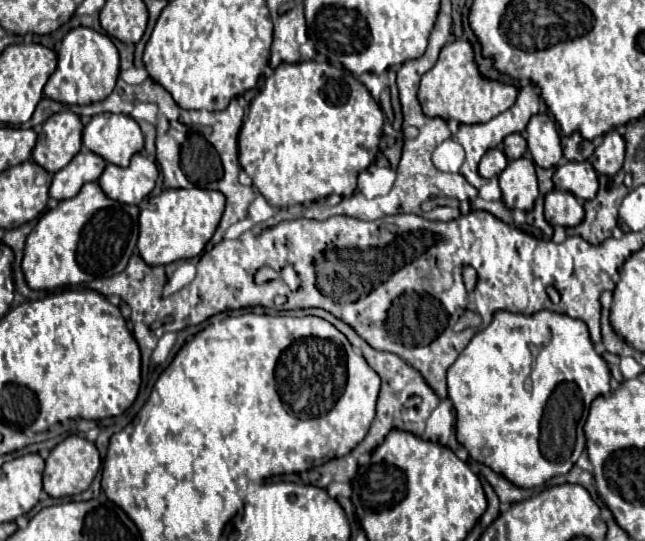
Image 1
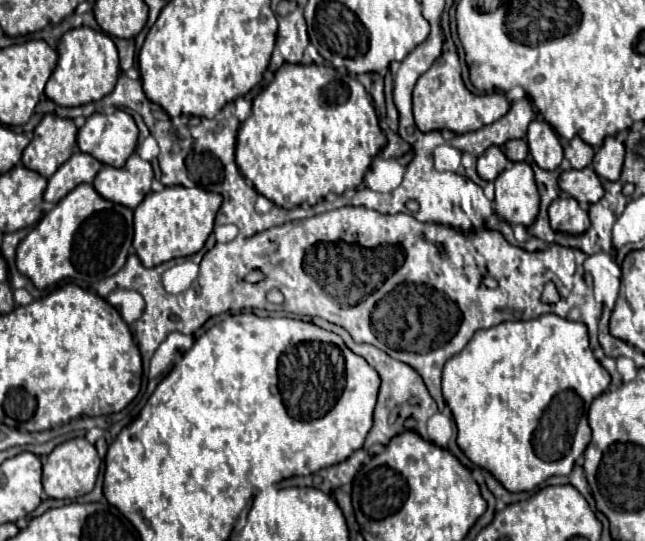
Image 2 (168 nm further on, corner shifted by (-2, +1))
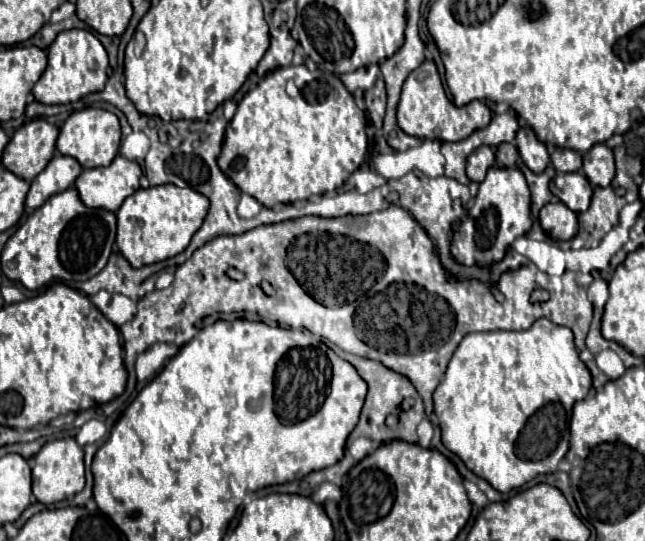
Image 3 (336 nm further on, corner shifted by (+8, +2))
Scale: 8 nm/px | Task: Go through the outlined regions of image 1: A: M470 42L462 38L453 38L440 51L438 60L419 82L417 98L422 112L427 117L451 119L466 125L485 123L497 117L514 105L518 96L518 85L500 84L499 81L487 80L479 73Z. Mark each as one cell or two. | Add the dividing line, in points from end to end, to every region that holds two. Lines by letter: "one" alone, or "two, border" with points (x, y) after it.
A: one

